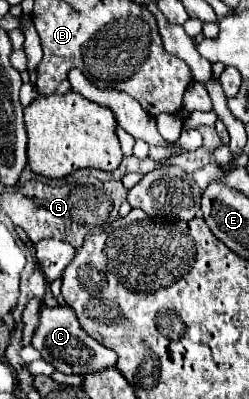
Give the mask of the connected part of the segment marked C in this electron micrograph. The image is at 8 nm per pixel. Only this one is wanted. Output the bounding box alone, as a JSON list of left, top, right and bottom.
[32,306,118,376]

